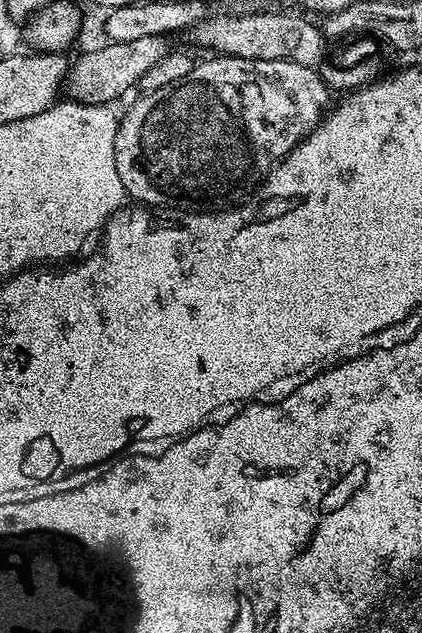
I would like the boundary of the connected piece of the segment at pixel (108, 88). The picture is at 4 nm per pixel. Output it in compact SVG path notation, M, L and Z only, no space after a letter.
M167 36L138 38L135 42L105 43L105 48L84 52L77 60L71 61L66 77L66 92L78 104L106 104L127 94L139 85L142 74L151 70L170 51Z

